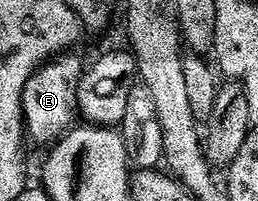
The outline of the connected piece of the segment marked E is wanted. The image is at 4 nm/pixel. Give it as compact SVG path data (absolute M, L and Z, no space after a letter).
M61 55L52 58L39 71L30 78L24 92L24 126L27 135L36 144L57 143L73 127L72 119L78 116L79 92L78 85L86 71L83 64L76 56Z

